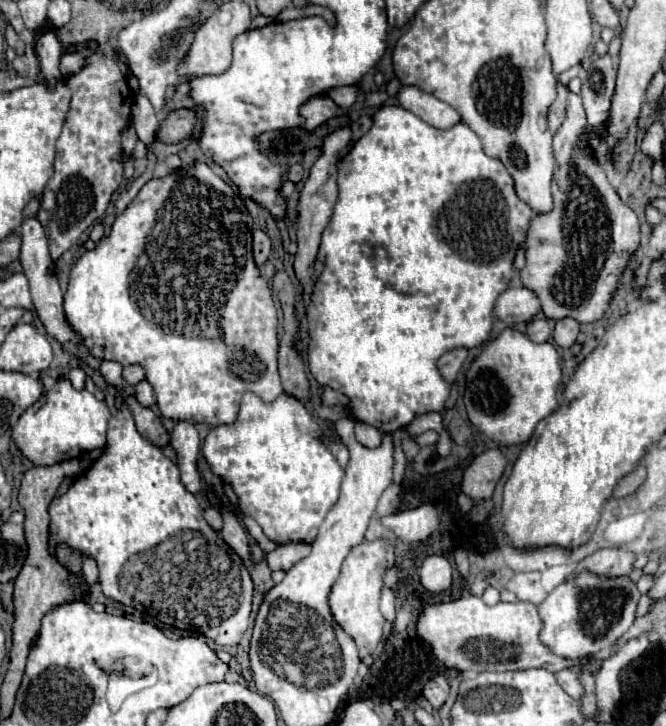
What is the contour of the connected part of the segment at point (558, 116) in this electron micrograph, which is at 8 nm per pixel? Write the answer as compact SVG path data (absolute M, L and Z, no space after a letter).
M558 84L558 98L554 100L554 104L550 106L550 112L548 112L548 122L550 122L550 132L552 134L558 132L560 124L566 118L566 100L568 100L568 88Z

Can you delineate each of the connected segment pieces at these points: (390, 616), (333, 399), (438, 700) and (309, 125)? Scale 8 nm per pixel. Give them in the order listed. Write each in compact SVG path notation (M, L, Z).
M382 588L382 598L380 598L380 612L388 622L394 622L396 608L394 608L394 592L390 588Z
M324 388L324 394L322 394L322 402L324 402L326 406L336 406L336 404L348 406L348 398L346 398L342 392L334 392L332 388Z
M436 674L432 680L428 680L428 682L424 684L424 690L422 690L424 698L426 698L434 708L438 708L438 706L444 704L444 700L448 698L448 692L450 692L450 686L448 686L448 682L446 682L446 678L444 678L442 674Z
M326 94L322 96L314 96L310 100L306 100L302 106L300 106L300 116L304 118L304 124L302 128L306 130L314 130L316 126L320 126L322 122L326 122L328 118L332 118L336 114L338 106L334 104L334 100Z

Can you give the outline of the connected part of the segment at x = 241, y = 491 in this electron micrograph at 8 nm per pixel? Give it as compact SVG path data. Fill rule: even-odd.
M246 392L240 404L238 418L232 424L214 426L204 438L202 452L212 472L224 482L228 482L236 492L242 514L252 516L270 540L278 544L312 544L324 516L338 500L340 484L344 478L344 468L328 450L330 446L326 446L330 440L332 438L326 436L320 422L308 412L308 408L300 400L288 394L280 394L274 402L264 402L254 392Z

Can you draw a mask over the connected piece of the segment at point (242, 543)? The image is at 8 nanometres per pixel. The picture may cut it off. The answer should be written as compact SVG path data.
M224 510L222 516L224 516L224 528L222 528L220 532L222 532L224 542L244 560L246 568L250 570L250 568L254 566L254 562L252 562L252 558L250 558L250 548L248 548L248 538L246 538L244 526L242 526L242 524L238 522L238 518L236 518L232 512L228 512L228 510Z

